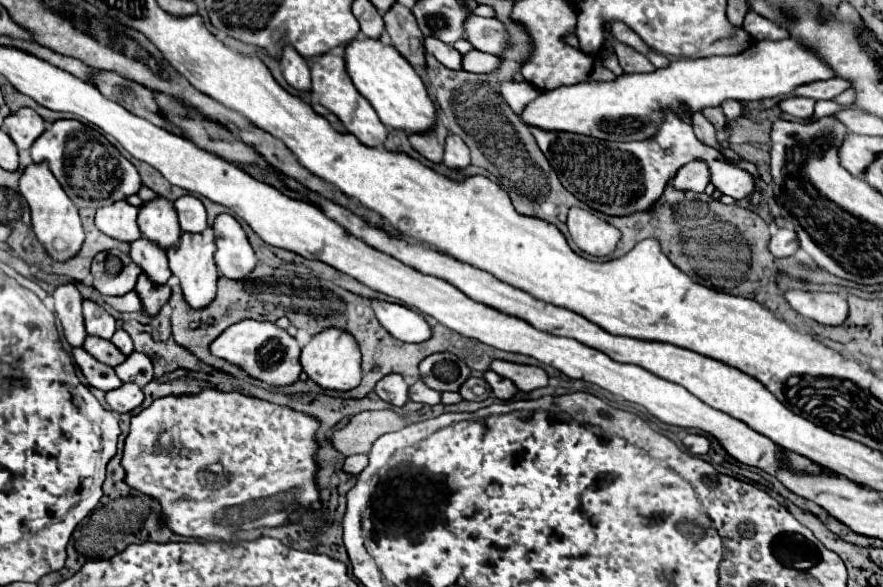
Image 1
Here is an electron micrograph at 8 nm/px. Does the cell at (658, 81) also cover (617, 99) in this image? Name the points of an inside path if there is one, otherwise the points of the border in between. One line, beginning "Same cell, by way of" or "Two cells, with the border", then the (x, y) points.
Same cell, by way of (637, 89)

